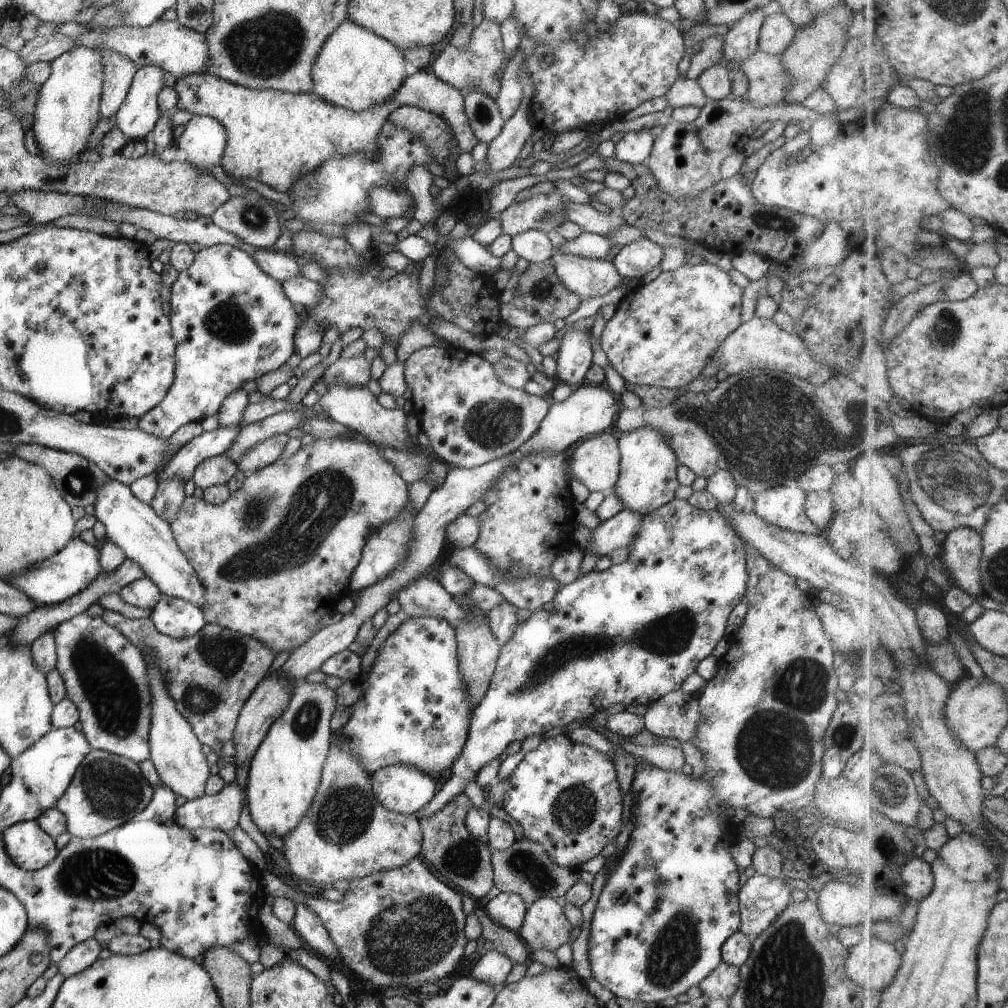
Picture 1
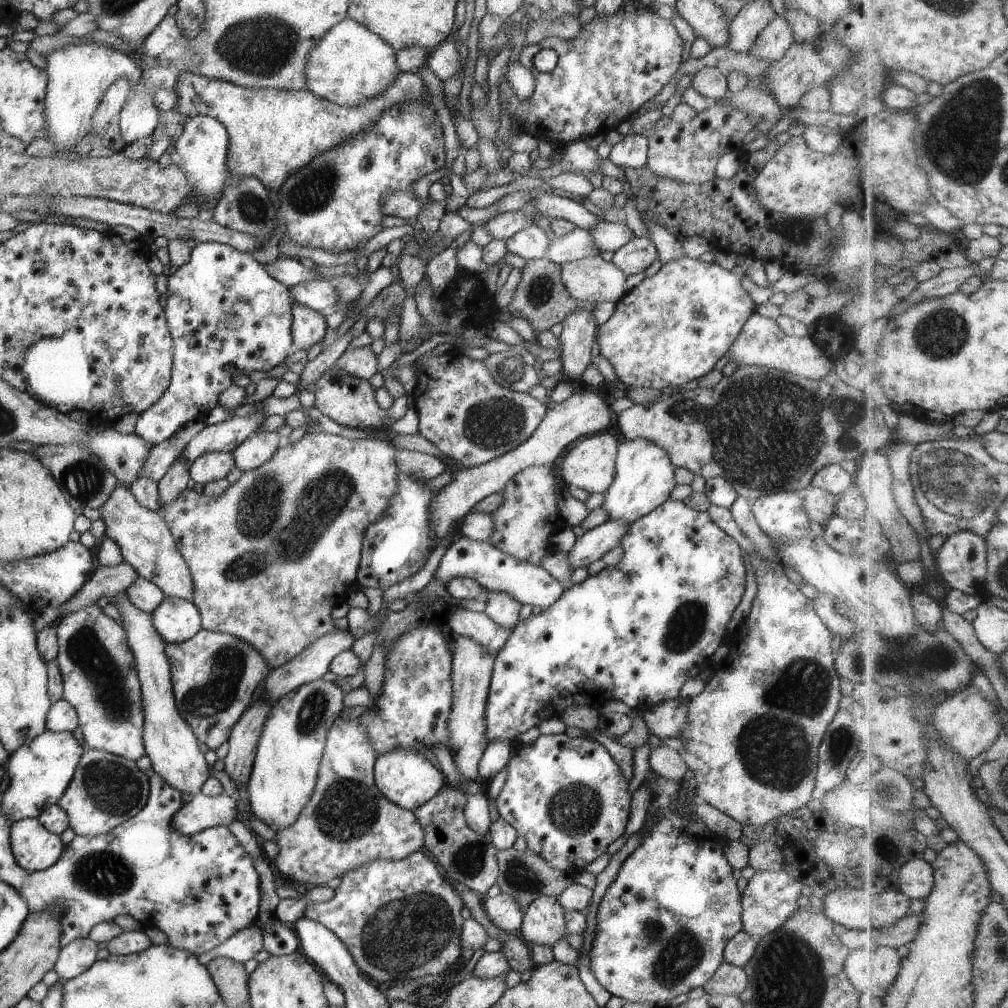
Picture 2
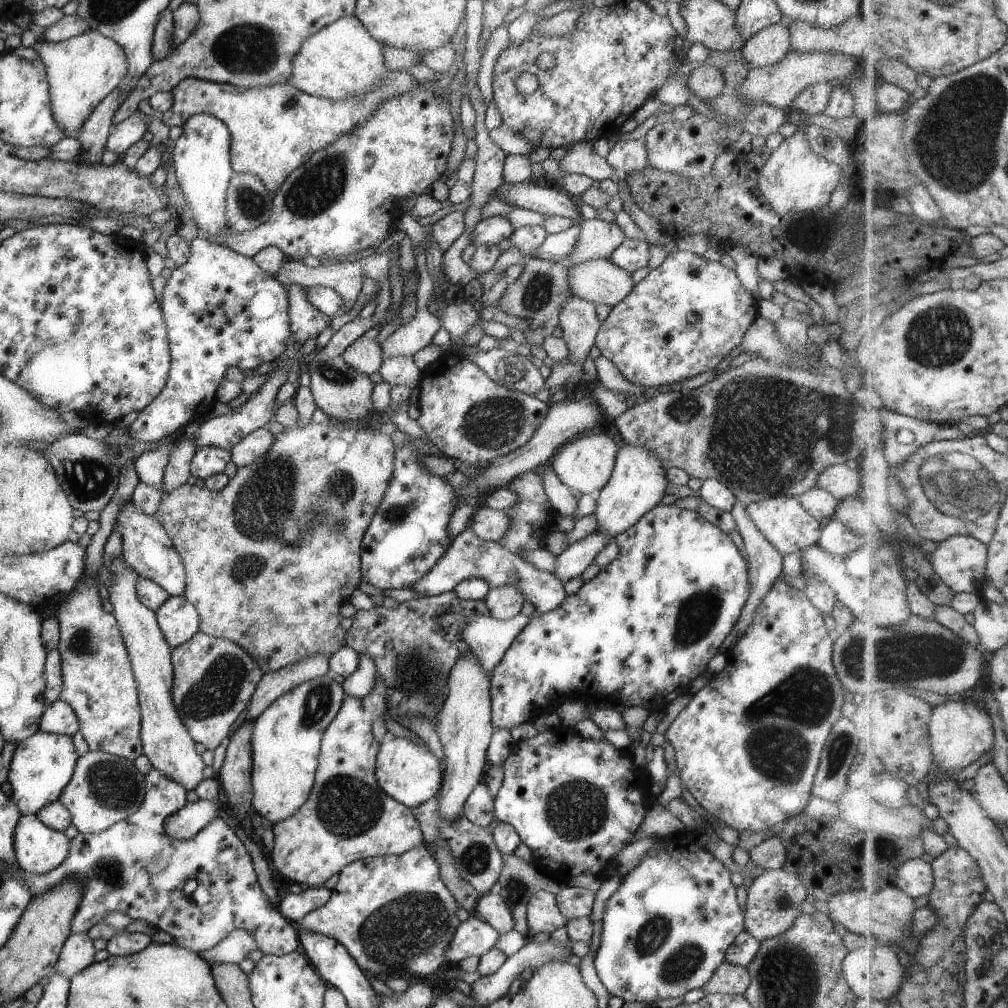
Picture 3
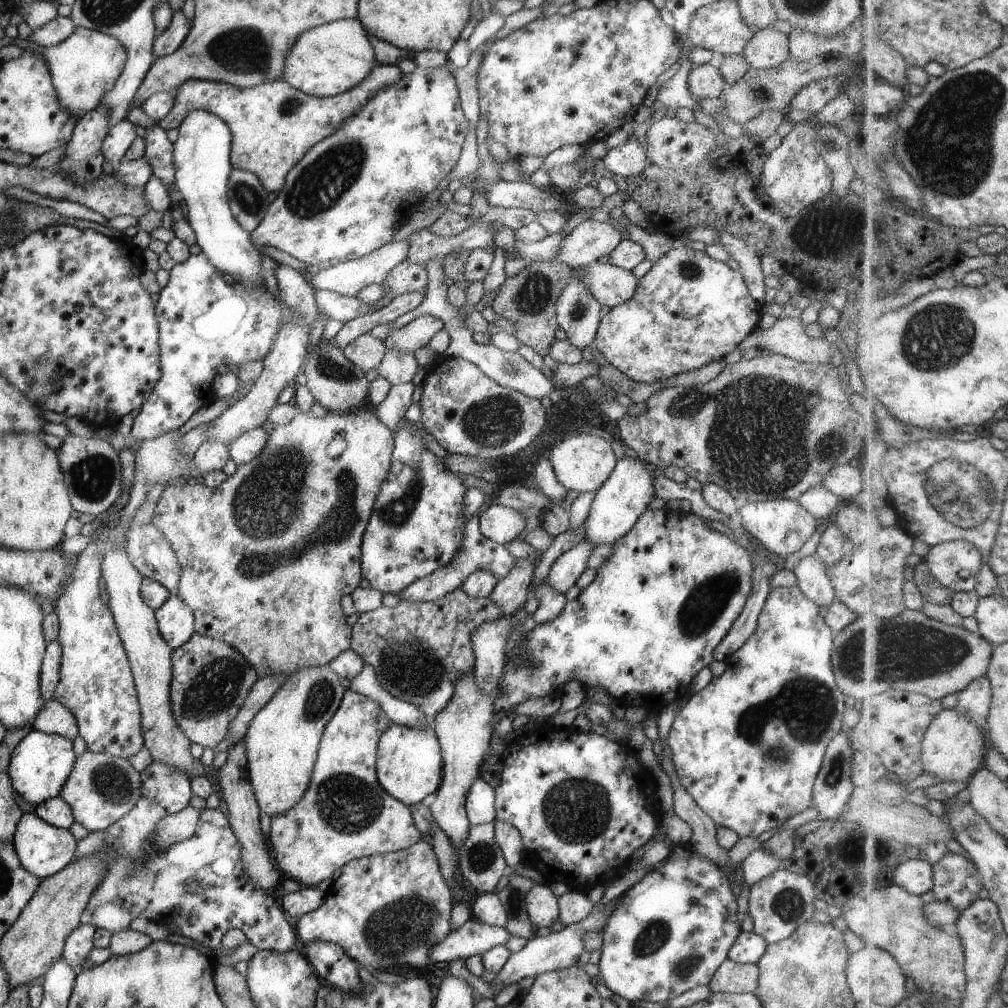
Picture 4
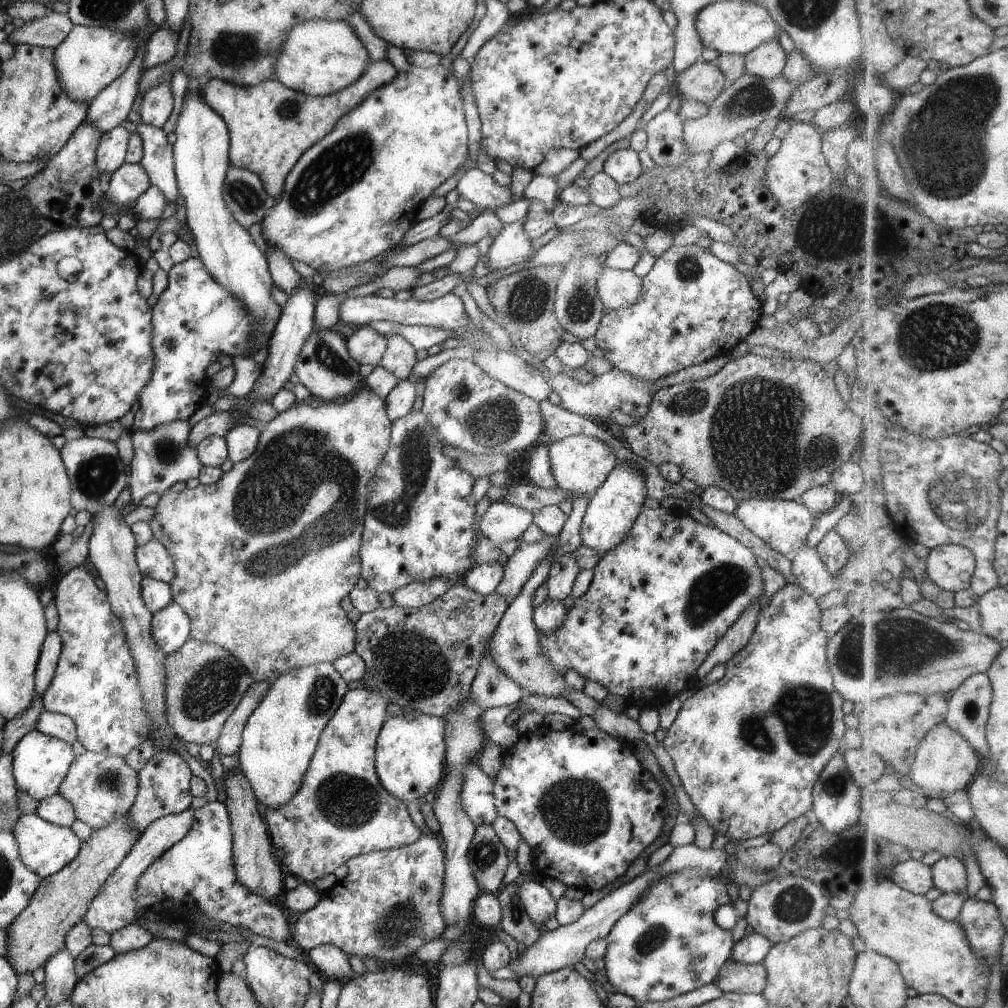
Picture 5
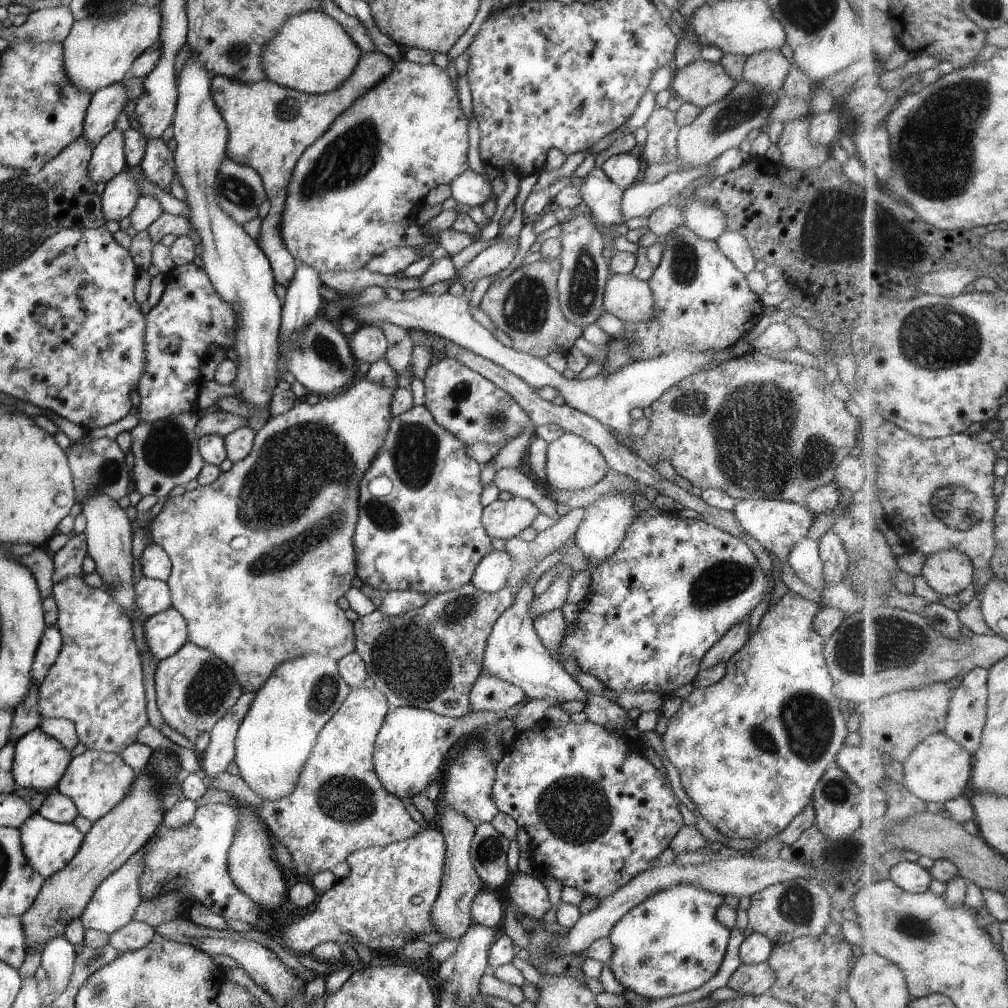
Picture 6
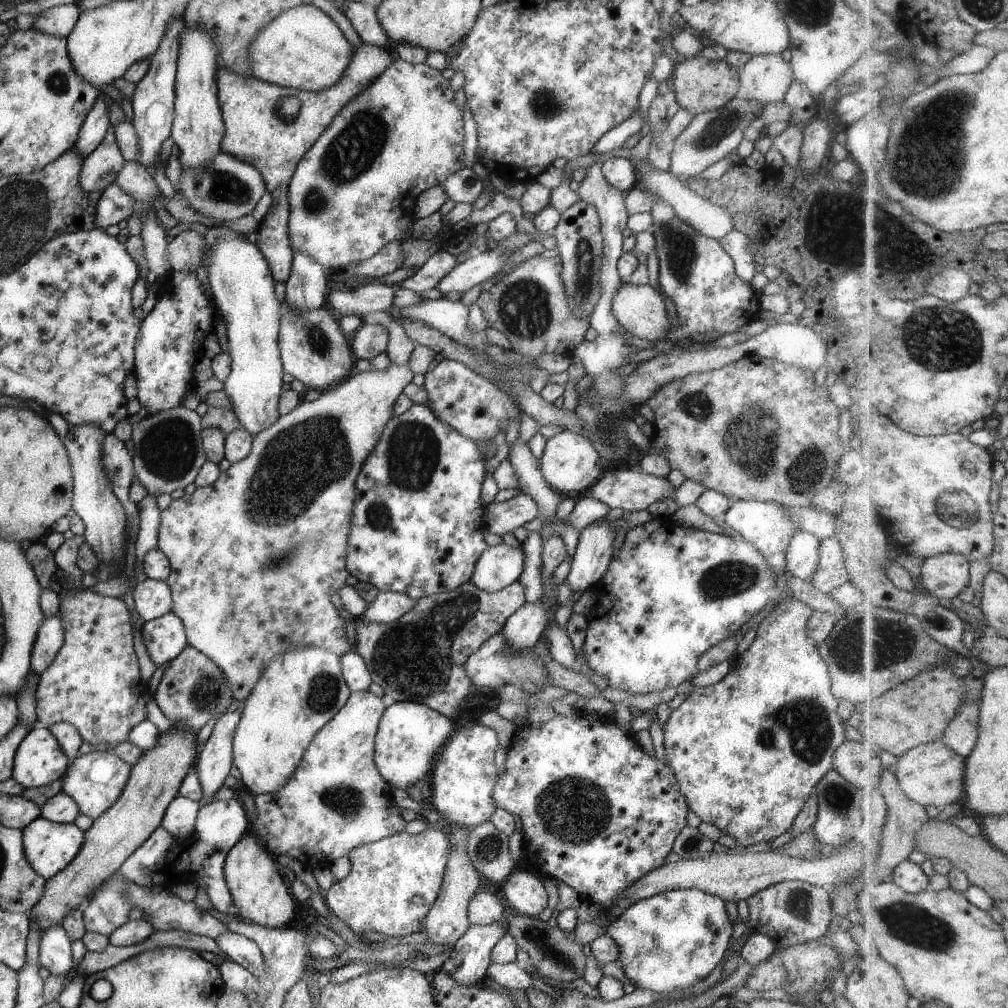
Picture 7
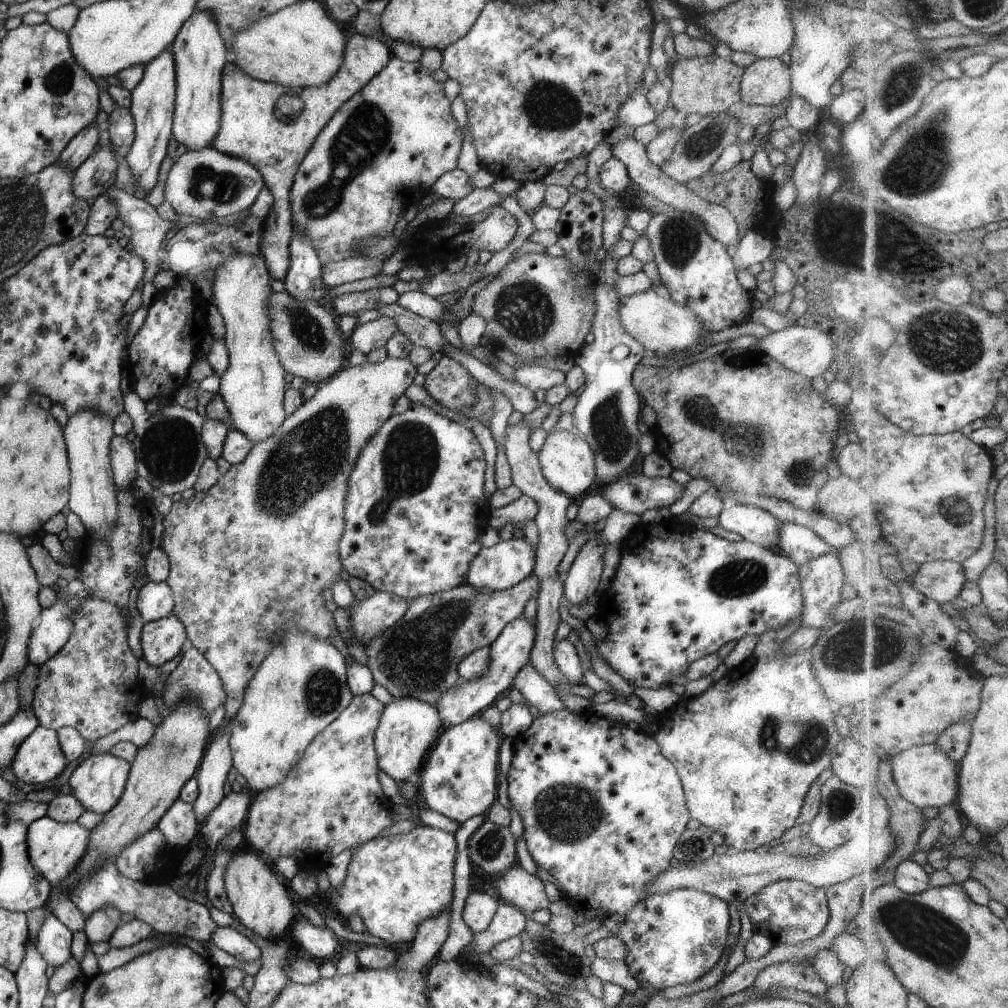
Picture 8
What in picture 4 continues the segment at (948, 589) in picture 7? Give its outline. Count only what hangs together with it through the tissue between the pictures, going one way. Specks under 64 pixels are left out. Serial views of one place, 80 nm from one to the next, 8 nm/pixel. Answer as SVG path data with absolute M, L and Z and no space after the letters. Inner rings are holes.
M954 540L932 547L925 561L947 588L956 593L971 592L977 588L984 554L968 540Z

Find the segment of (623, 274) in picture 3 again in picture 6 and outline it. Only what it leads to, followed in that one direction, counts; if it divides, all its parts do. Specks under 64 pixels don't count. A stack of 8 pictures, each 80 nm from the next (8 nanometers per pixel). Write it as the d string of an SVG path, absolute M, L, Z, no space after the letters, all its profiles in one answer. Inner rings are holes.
M612 273L608 276L602 296L603 310L613 314L623 323L646 321L654 313L653 295L645 281L639 280L631 273Z

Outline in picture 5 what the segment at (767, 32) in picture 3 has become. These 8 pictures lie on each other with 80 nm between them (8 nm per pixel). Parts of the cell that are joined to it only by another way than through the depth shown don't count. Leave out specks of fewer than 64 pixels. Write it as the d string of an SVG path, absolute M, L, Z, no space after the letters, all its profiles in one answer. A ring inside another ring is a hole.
M770 41L754 46L744 55L744 72L755 75L757 78L770 79L783 72L786 54L778 41Z

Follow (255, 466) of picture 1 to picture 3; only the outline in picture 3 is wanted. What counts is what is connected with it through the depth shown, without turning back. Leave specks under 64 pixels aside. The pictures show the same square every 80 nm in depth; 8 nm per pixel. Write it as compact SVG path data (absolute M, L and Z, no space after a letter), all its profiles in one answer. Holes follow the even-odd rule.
M266 426L259 427L230 448L230 461L237 467L247 466L265 454L274 440L275 436L267 430Z

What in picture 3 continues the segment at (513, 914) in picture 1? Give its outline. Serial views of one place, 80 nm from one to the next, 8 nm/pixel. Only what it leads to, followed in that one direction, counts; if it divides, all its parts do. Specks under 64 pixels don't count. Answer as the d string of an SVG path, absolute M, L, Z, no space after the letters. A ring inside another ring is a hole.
M483 893L475 903L474 911L483 922L503 934L513 929L514 920L499 894Z

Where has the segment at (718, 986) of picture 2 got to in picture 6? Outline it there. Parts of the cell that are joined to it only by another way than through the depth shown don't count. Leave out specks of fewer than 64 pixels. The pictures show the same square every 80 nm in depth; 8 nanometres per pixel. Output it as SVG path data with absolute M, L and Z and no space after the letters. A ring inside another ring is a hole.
M765 961L757 964L739 963L727 979L725 986L741 995L760 995L767 994L773 981L774 973Z

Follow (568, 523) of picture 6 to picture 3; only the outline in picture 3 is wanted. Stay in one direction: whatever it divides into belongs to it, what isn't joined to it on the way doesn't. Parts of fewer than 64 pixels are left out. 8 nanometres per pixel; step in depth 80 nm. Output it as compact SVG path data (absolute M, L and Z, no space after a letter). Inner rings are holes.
M501 585L489 589L483 601L489 615L499 620L507 620L519 613L524 598L513 585Z

